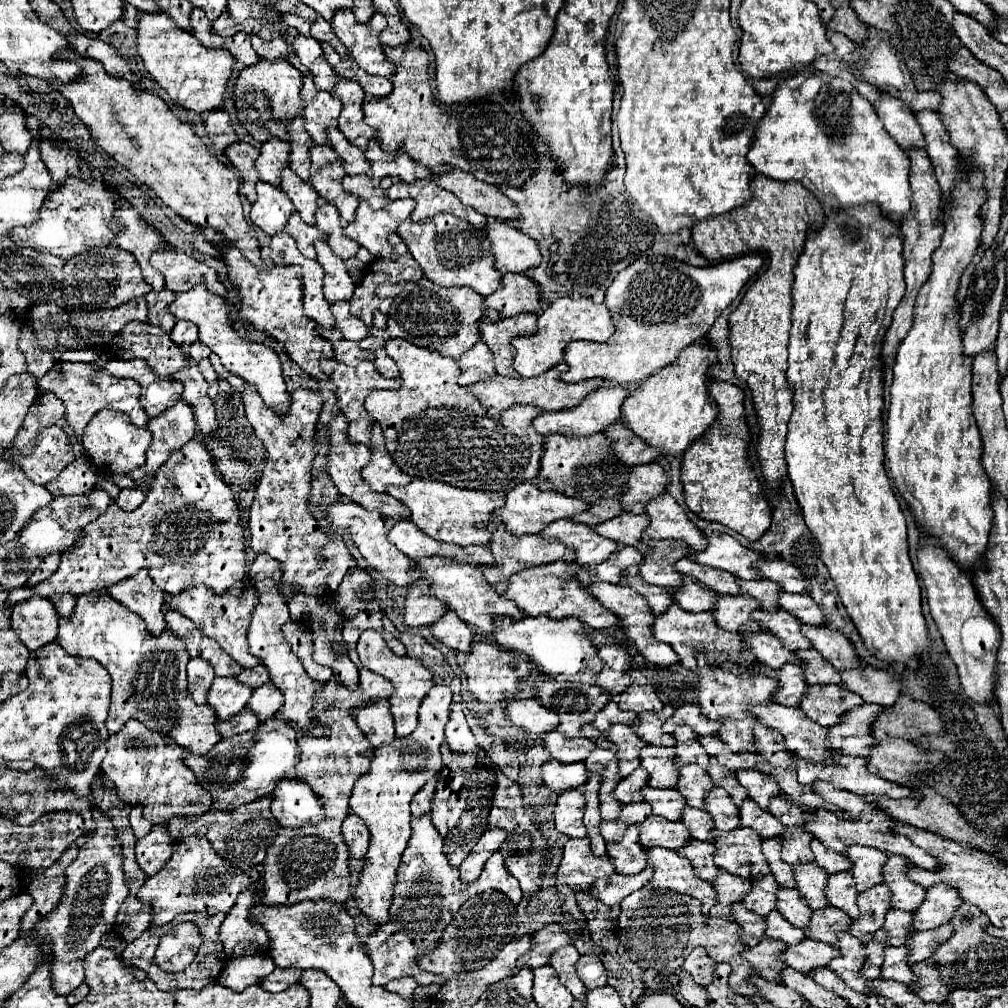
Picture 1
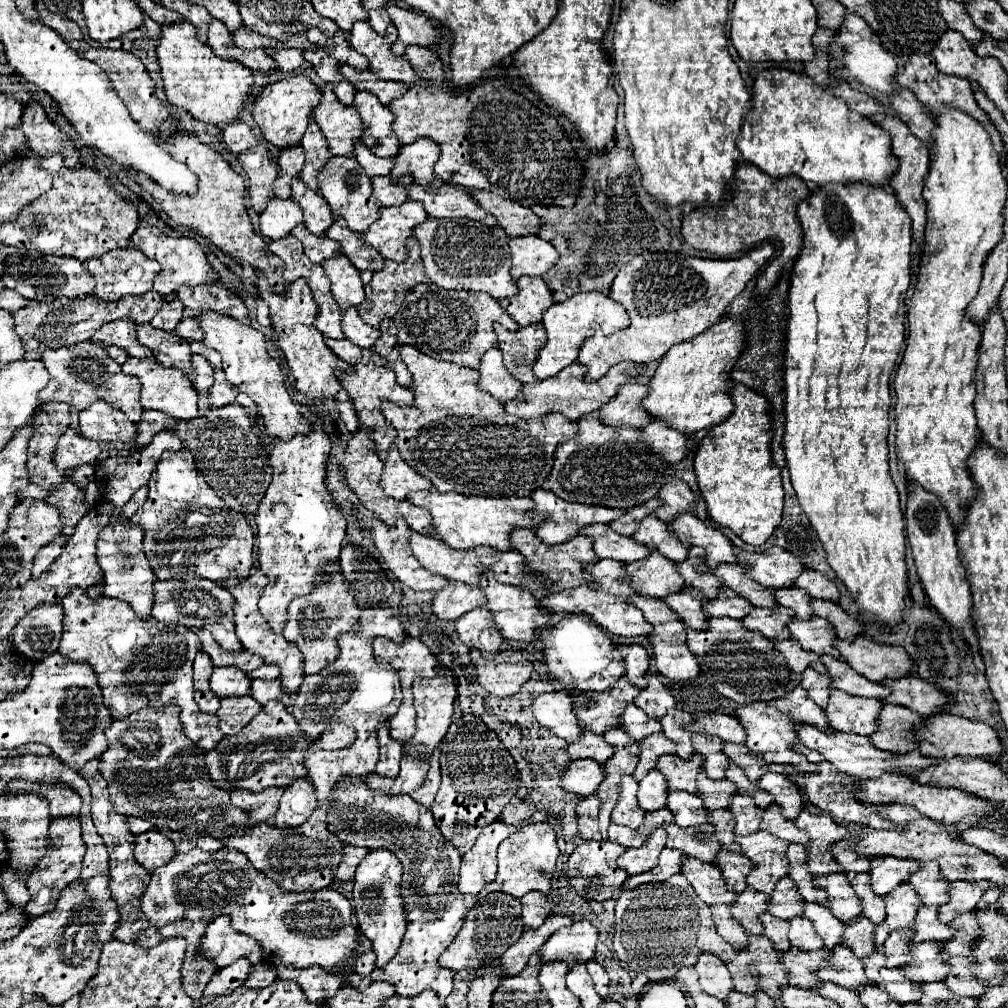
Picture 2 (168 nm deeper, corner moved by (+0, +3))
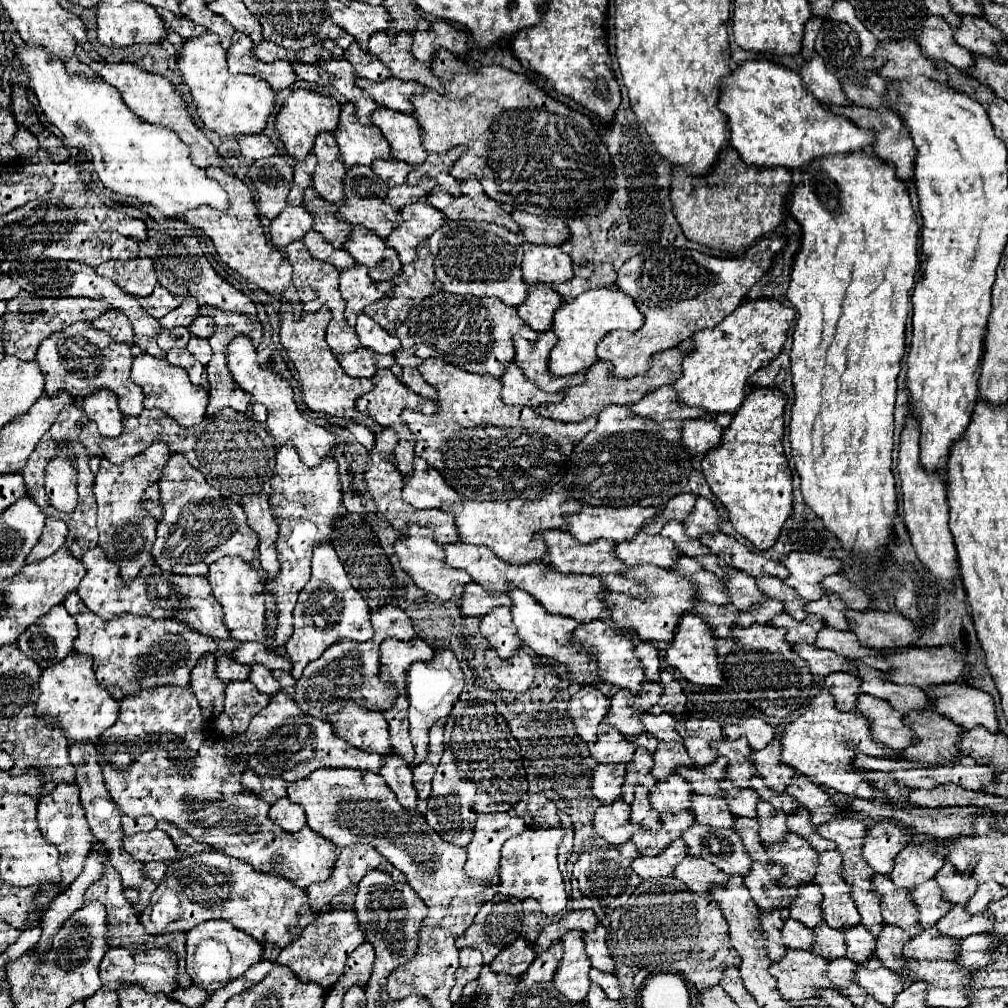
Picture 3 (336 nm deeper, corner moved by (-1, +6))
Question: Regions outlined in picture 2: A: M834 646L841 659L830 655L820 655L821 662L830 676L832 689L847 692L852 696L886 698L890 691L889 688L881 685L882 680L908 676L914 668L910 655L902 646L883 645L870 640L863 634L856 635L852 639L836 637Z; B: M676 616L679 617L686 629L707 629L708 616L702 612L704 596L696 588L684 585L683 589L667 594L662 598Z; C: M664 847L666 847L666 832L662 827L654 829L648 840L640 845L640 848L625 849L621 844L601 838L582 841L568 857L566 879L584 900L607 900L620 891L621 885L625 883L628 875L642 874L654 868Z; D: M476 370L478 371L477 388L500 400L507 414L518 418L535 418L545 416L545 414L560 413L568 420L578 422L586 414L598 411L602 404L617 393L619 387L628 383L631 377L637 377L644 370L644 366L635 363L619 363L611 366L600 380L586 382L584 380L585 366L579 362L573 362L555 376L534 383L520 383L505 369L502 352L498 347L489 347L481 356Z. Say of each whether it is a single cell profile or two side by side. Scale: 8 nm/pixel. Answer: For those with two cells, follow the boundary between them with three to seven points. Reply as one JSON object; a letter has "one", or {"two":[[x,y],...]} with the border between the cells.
{"A":{"two":[[841,659],[867,679],[880,683]]},"B":"one","C":{"two":[[626,849],[615,861],[628,874]]},"D":{"two":[[521,383],[518,389],[519,393],[503,403]]}}

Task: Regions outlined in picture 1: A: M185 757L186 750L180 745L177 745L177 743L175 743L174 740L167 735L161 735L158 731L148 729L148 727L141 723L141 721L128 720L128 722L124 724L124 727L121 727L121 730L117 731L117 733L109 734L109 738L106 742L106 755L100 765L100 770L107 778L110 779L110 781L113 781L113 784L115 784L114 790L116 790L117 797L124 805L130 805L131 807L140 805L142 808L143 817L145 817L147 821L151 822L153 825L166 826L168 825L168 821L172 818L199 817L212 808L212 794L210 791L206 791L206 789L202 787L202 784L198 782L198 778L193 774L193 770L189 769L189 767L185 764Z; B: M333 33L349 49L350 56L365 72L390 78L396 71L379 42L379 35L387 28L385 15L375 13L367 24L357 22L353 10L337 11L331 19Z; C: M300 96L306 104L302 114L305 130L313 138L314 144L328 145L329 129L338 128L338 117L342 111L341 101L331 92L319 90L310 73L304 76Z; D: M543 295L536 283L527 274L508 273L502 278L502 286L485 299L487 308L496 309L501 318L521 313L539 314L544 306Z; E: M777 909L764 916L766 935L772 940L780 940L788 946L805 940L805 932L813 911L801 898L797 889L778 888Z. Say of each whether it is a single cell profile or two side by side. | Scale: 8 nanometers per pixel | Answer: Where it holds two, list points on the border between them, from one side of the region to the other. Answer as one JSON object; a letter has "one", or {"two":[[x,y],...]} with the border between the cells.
{"A":"one","B":"one","C":"one","D":"one","E":{"two":[[776,910],[795,926],[803,930]]}}

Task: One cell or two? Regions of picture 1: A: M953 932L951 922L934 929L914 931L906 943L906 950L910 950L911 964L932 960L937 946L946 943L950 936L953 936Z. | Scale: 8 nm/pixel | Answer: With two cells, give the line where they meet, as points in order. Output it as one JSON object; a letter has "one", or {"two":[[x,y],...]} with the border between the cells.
{"A":"one"}

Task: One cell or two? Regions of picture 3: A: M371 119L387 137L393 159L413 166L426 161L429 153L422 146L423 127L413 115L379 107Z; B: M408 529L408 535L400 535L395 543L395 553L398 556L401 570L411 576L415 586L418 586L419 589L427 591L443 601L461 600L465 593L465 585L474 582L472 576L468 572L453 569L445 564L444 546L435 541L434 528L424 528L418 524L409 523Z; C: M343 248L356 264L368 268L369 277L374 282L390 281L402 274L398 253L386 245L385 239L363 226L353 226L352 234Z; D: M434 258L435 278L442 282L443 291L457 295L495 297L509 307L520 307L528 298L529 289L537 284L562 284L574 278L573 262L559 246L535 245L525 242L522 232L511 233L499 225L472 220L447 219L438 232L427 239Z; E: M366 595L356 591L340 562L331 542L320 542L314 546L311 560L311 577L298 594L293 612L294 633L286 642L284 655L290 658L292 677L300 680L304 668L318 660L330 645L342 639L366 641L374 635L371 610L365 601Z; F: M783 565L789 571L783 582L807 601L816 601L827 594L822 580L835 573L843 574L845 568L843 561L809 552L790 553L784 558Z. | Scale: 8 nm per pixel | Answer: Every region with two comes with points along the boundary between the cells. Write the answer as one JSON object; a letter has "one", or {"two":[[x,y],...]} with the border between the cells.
{"A":"one","B":"one","C":"one","D":{"two":[[525,242],[522,245],[523,255],[520,267],[522,278],[531,287]]},"E":"one","F":"one"}

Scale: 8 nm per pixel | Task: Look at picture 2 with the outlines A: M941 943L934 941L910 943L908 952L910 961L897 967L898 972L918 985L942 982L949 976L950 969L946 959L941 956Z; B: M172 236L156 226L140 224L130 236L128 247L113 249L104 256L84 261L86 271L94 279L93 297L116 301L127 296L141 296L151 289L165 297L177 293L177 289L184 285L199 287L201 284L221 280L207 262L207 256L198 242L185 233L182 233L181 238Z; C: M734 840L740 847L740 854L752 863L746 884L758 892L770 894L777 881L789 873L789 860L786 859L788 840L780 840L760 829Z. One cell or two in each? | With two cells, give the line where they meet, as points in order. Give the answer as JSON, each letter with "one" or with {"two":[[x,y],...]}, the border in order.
{"A":"one","B":{"two":[[129,246],[139,249],[159,265],[159,270],[152,279],[152,288]]},"C":"one"}

